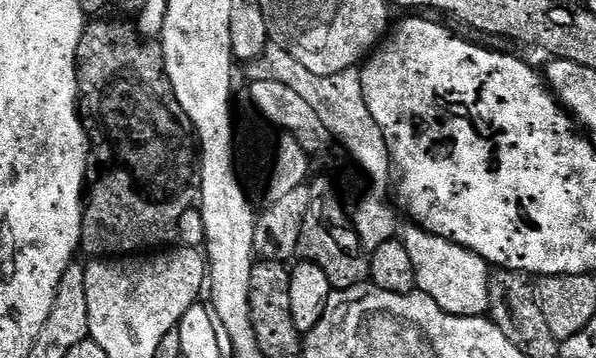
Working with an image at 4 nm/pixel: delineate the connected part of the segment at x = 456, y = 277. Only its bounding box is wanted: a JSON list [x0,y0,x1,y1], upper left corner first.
[400,224,491,316]

